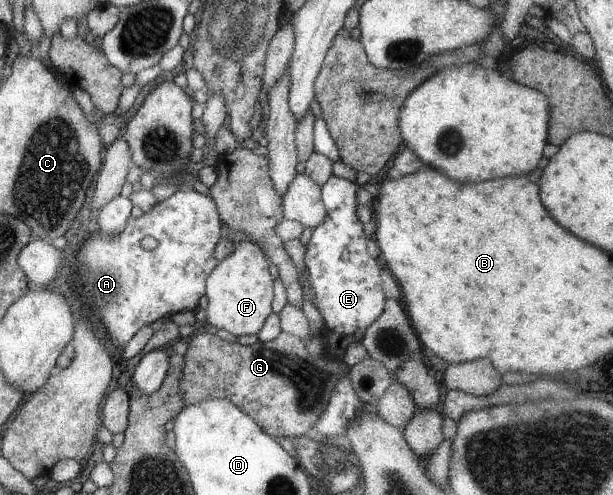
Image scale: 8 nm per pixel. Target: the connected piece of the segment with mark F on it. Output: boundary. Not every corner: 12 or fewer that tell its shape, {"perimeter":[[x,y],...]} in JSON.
{"perimeter":[[252,241],[209,272],[204,320],[234,337],[271,312],[269,262]]}

